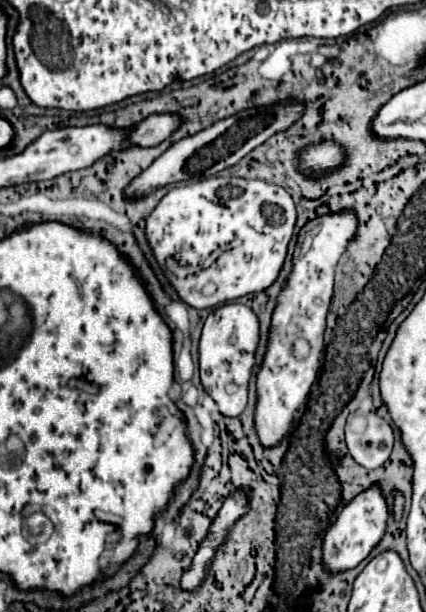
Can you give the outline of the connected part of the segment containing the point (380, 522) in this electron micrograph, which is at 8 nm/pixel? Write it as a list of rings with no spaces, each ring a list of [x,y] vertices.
[[[375,483],[369,489],[355,495],[339,513],[323,539],[323,557],[321,565],[329,575],[337,575],[341,571],[357,567],[361,561],[365,561],[373,548],[380,542],[386,531],[386,519],[391,519],[389,503],[381,491],[381,487]]]

